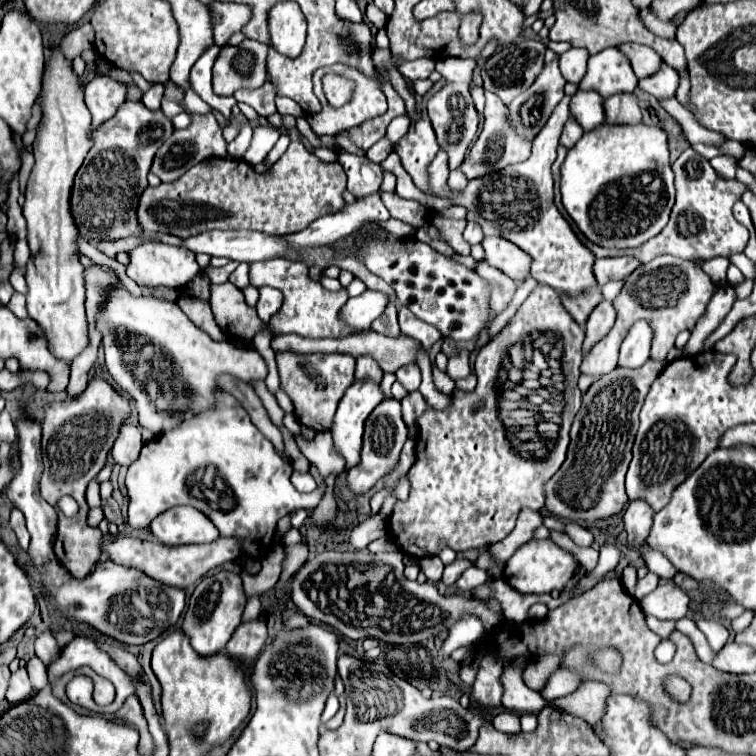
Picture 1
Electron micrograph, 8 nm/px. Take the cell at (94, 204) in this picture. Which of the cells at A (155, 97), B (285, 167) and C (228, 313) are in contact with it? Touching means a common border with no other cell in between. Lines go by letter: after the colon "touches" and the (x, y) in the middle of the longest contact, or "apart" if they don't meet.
A: touches (149, 108)
B: touches (137, 208)
C: apart

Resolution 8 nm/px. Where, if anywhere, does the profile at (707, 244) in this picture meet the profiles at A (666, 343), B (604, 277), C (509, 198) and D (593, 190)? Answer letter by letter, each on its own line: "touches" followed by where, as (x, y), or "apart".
A: touches (668, 254)
B: touches (621, 255)
C: touches (592, 253)
D: touches (653, 236)

